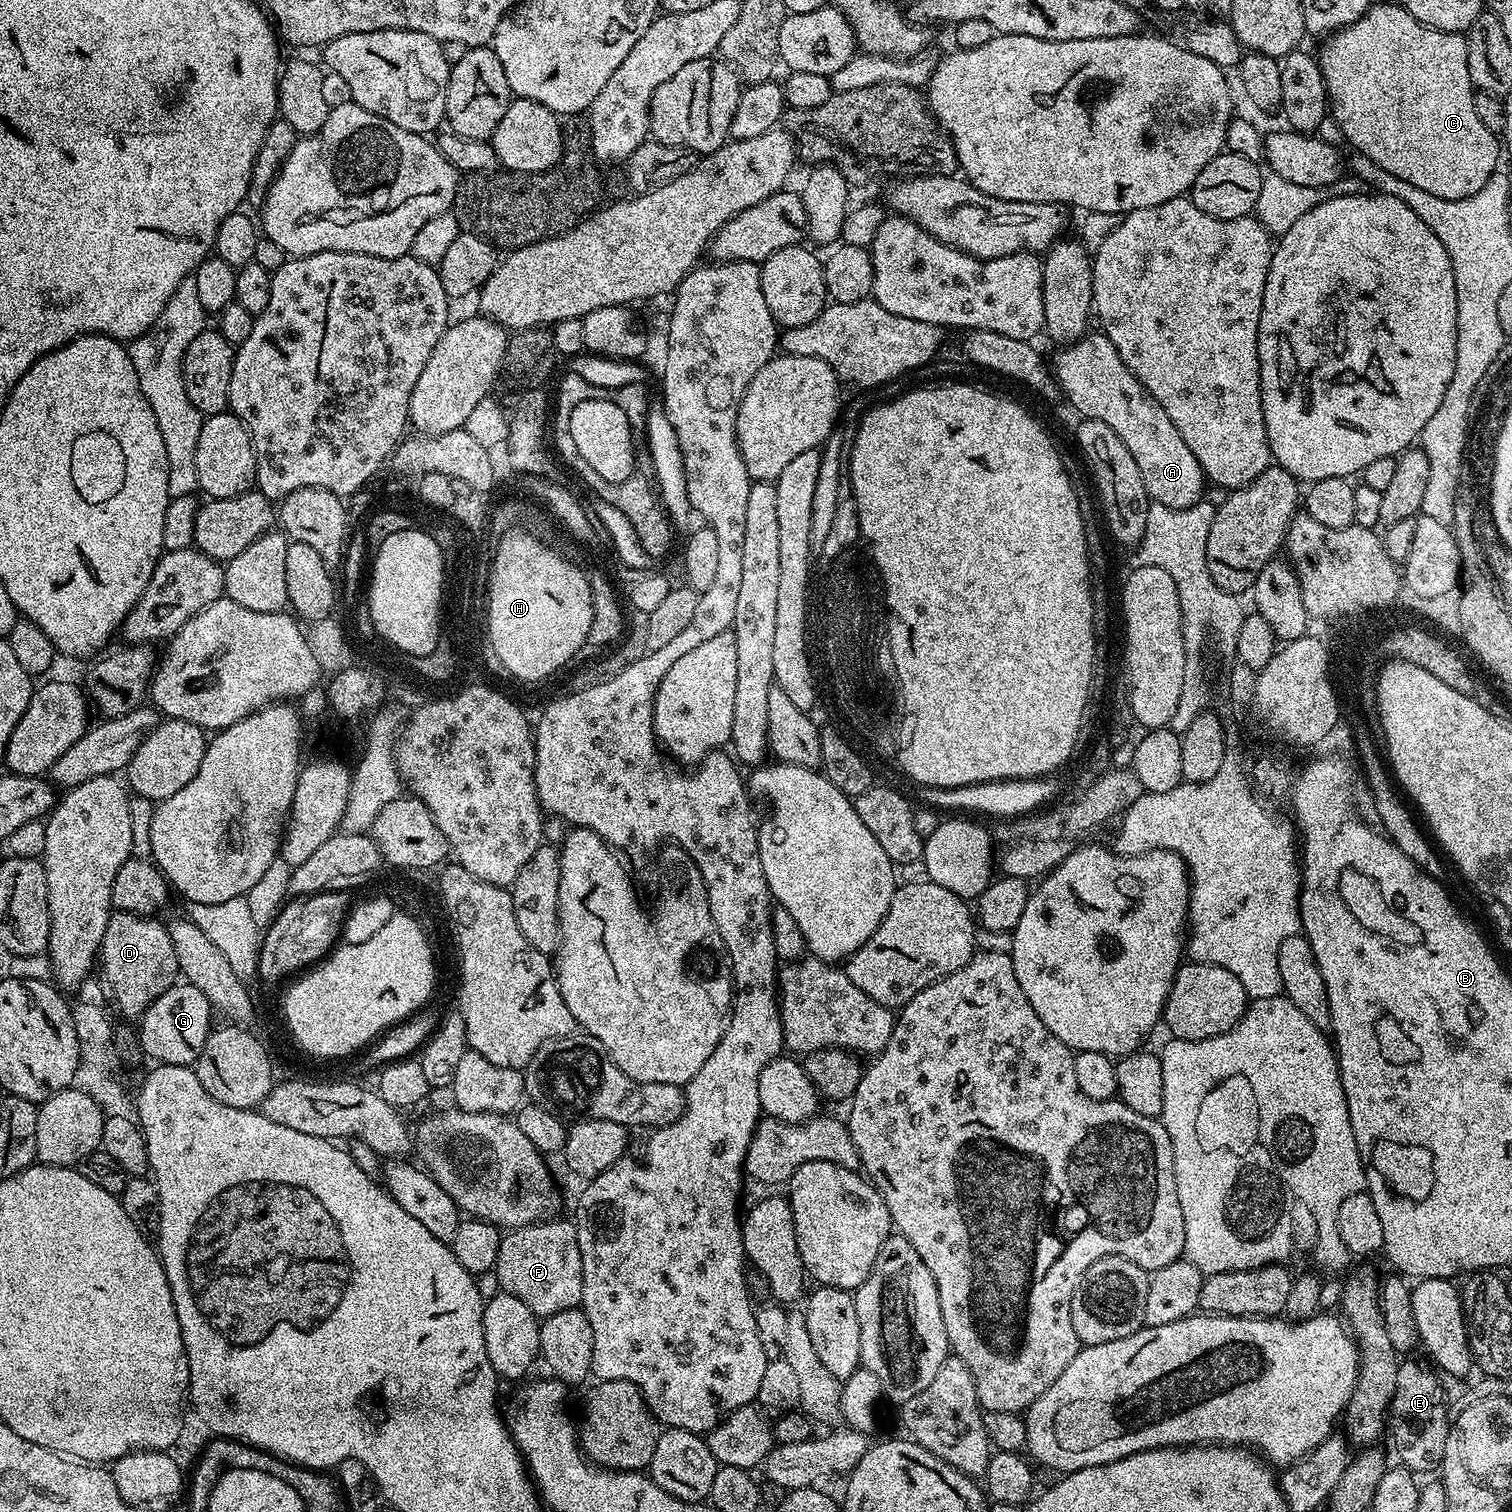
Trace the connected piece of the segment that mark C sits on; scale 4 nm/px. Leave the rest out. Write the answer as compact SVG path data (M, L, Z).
M1398 2L1392 4L1373 3L1360 20L1355 20L1348 28L1342 28L1338 32L1331 33L1323 41L1324 49L1318 52L1320 73L1324 76L1324 85L1328 91L1330 116L1336 120L1345 141L1356 147L1355 151L1362 156L1369 156L1382 170L1390 170L1394 178L1402 178L1402 182L1410 182L1410 186L1418 186L1418 190L1426 190L1426 194L1434 194L1434 198L1446 198L1447 200L1461 200L1470 194L1478 194L1482 186L1497 171L1502 153L1502 144L1497 133L1486 130L1478 113L1474 110L1474 85L1468 69L1468 42L1459 32L1440 32L1436 28L1427 28L1422 22L1418 22Z

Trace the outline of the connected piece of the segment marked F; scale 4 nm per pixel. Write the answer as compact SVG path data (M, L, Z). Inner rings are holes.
M556 1219L537 1220L534 1224L505 1231L500 1237L500 1249L495 1267L500 1291L508 1292L514 1298L519 1298L521 1302L526 1302L526 1306L530 1306L530 1310L538 1318L558 1314L558 1310L581 1307L582 1254L578 1250L576 1225L571 1219Z

